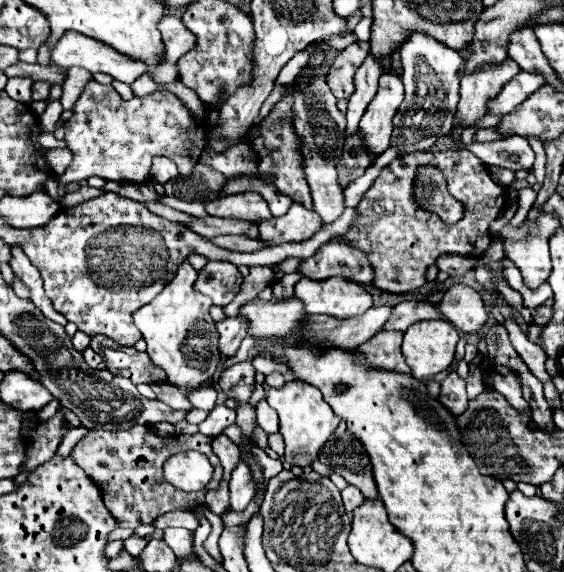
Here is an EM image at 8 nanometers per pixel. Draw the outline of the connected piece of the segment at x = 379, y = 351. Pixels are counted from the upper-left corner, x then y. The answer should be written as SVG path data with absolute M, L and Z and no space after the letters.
M381 330L371 340L361 344L357 350L367 356L367 362L373 368L387 368L397 372L409 372L405 356L401 352L403 332L399 330Z

